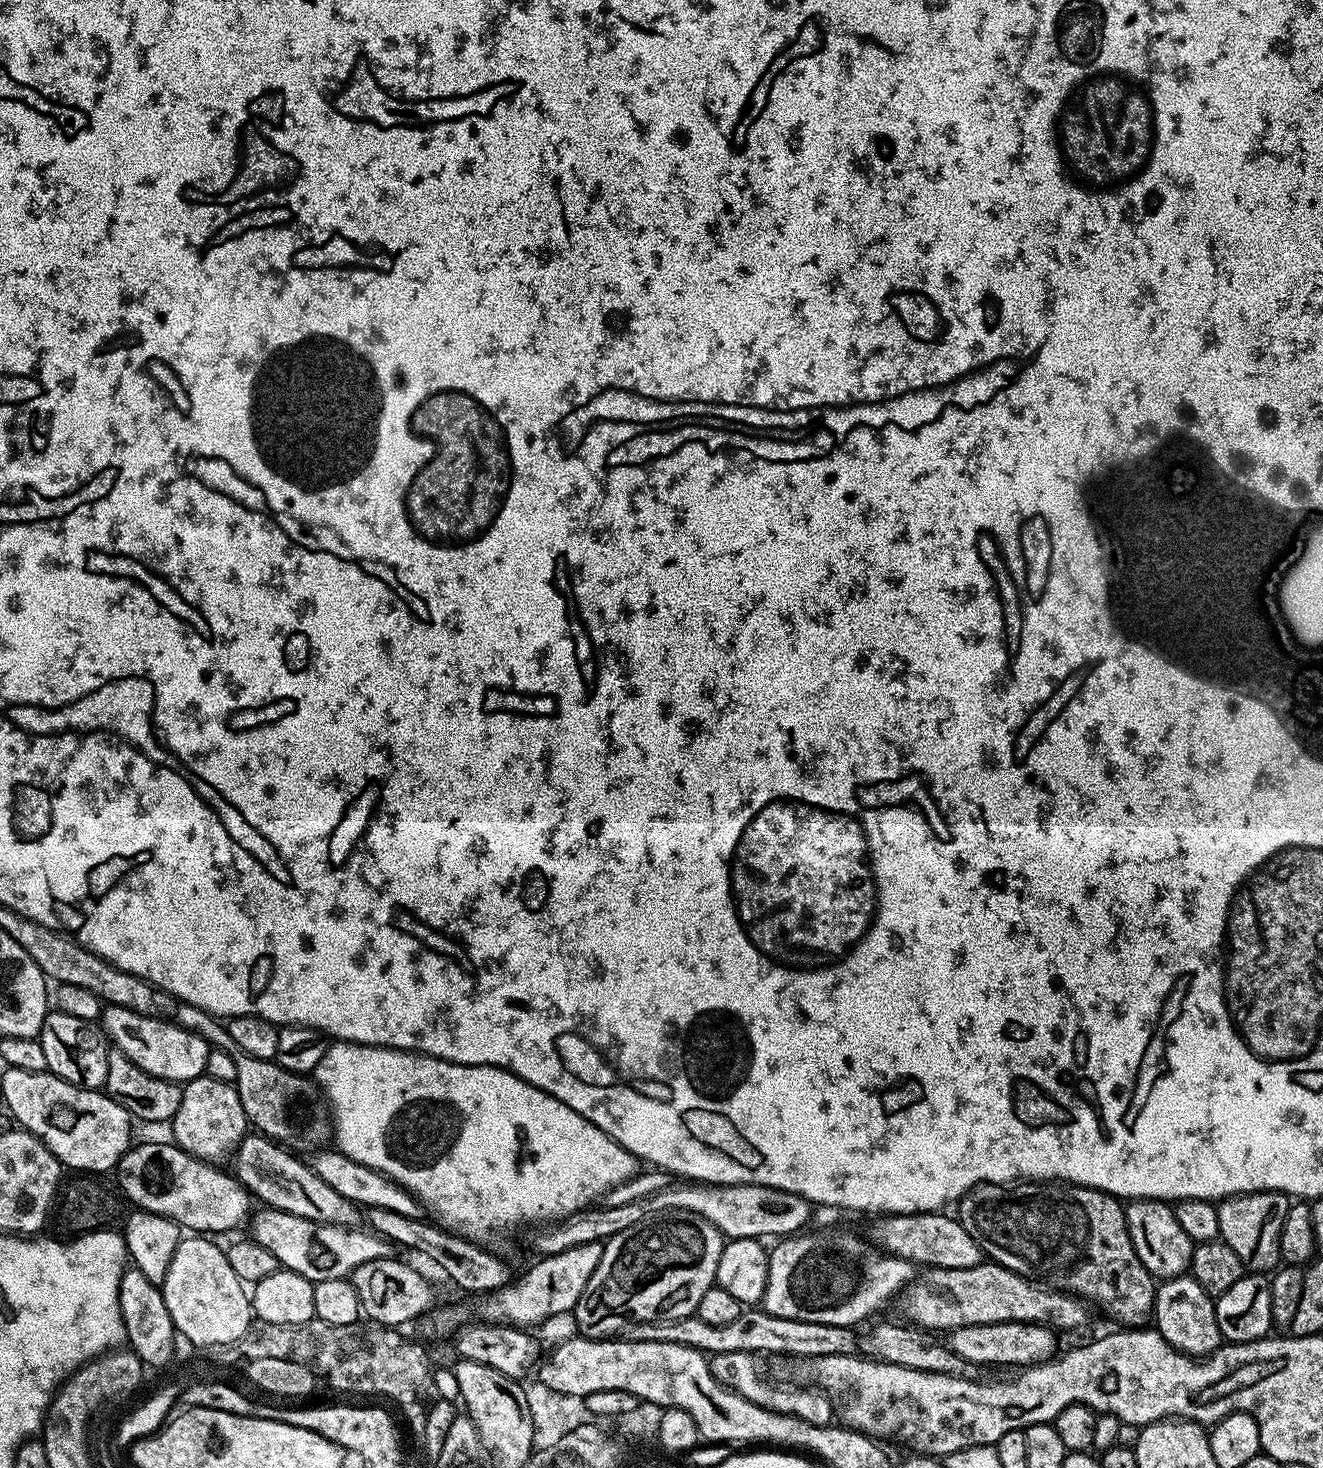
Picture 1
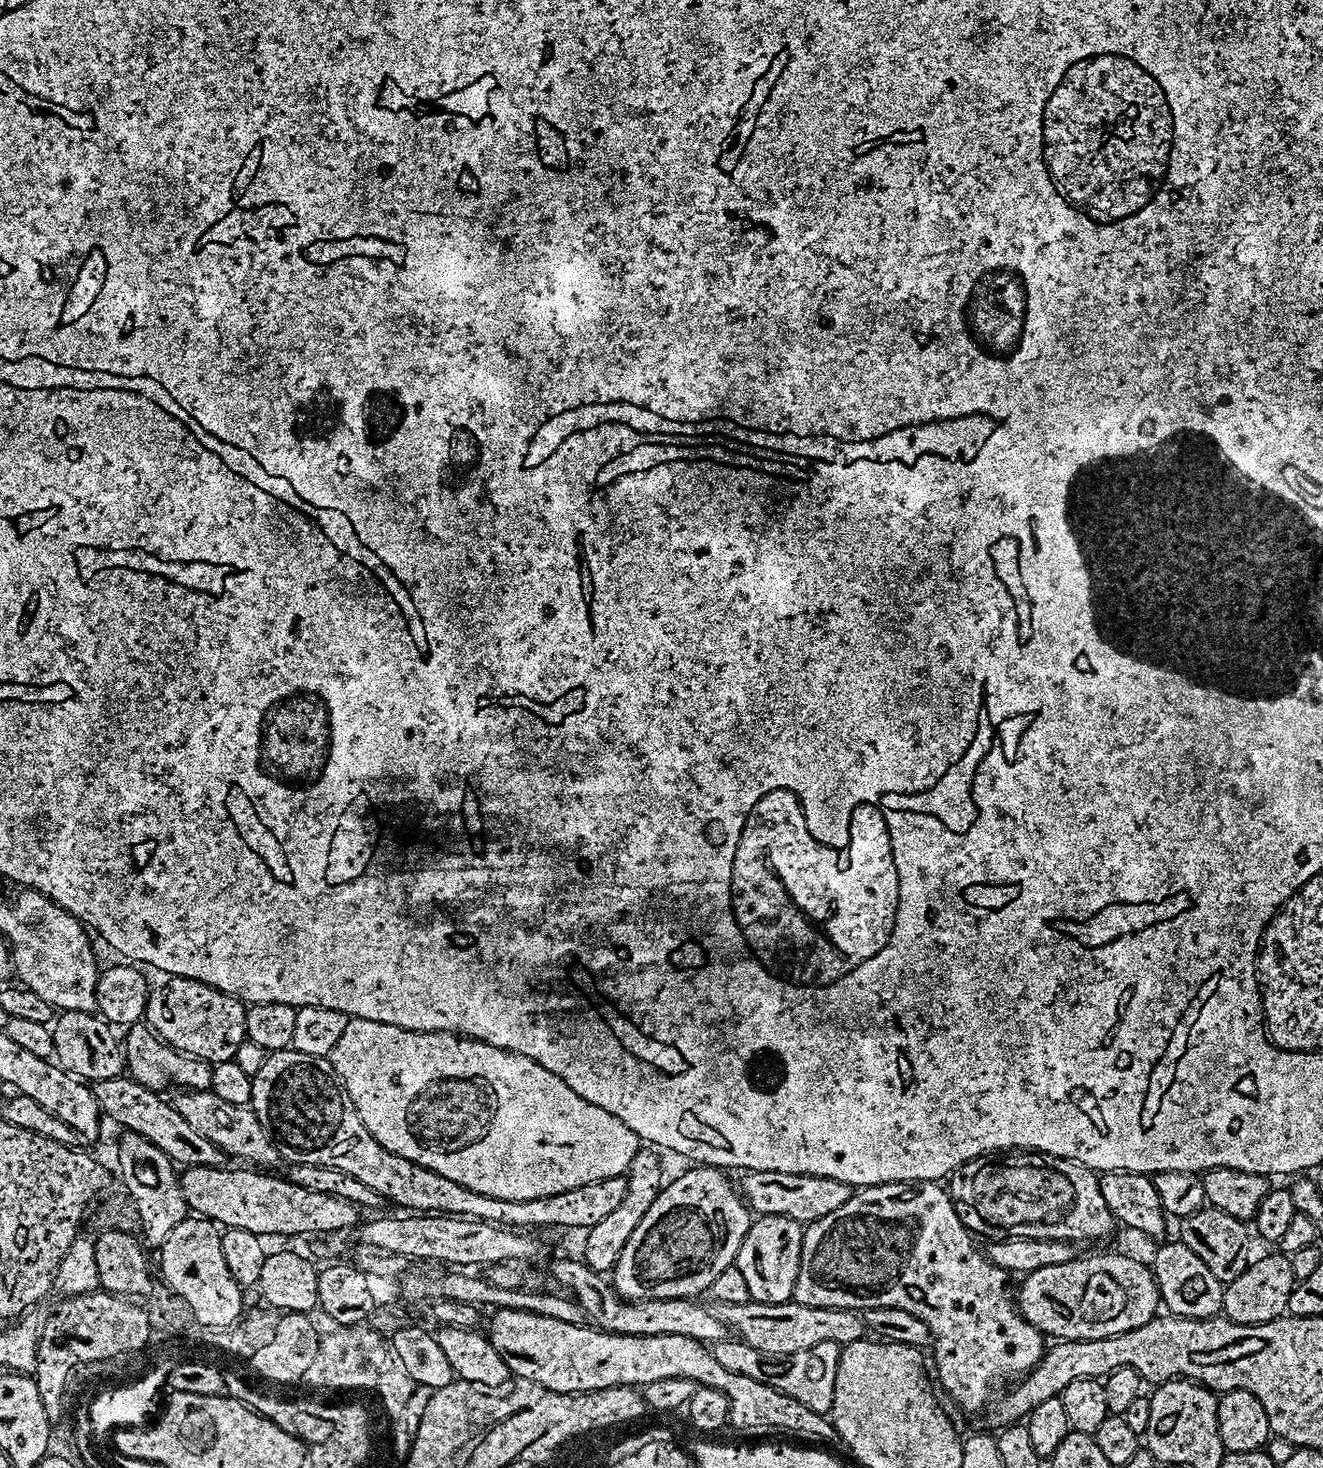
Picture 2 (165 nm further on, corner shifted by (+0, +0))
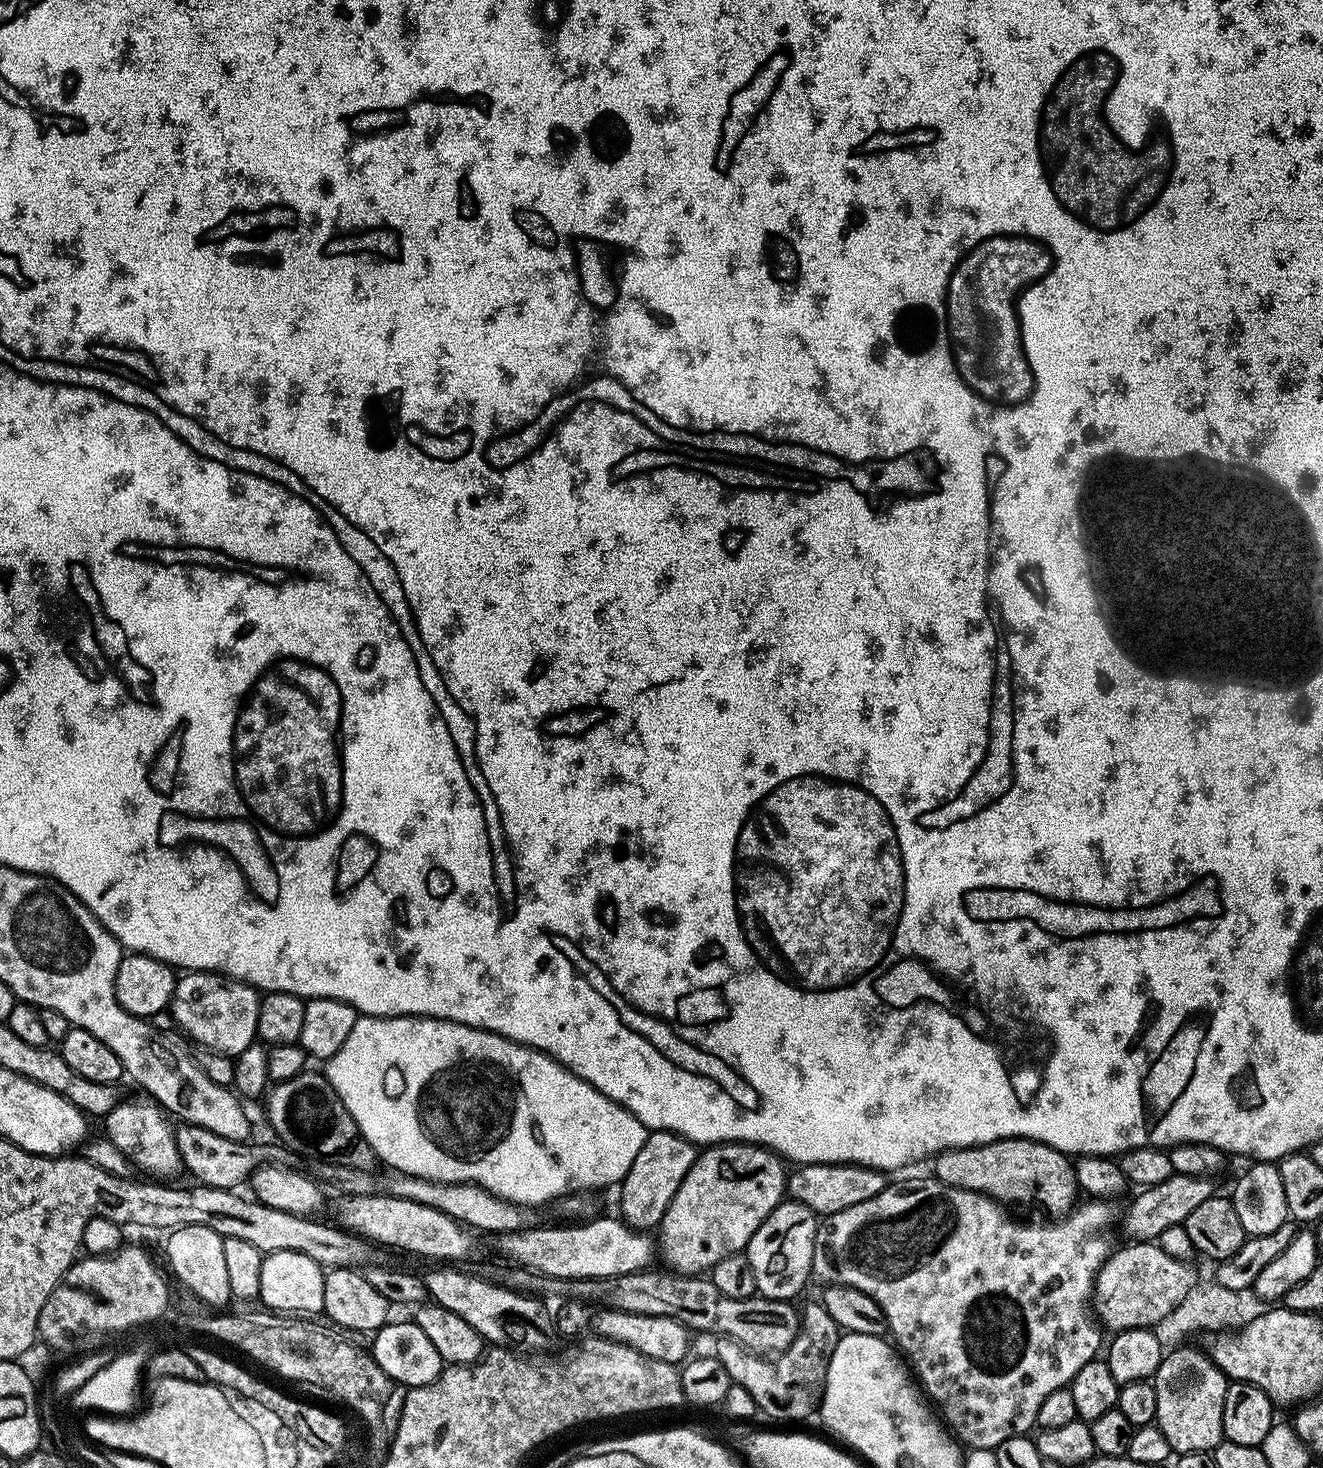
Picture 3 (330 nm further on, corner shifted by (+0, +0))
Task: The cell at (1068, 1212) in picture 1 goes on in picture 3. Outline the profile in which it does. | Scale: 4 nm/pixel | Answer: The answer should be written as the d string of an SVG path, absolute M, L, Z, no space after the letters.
M1013 1138L975 1144L973 1148L945 1148L935 1157L934 1163L935 1179L952 1188L965 1188L967 1192L991 1196L1004 1206L1028 1204L1033 1200L1038 1207L1048 1212L1068 1214L1077 1203L1078 1189L1073 1161L1057 1148L1041 1144L1038 1140Z

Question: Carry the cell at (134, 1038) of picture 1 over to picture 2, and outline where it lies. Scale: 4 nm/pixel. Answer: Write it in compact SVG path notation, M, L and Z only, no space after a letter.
M170 976L161 988L153 987L148 994L144 1020L149 1028L169 1047L195 1060L207 1060L215 1066L236 1059L238 1046L245 1040L245 1005L236 997L206 986L197 980Z

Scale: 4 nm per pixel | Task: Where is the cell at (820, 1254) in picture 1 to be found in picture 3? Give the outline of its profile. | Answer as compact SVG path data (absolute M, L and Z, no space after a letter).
M935 1178L908 1180L905 1184L889 1183L874 1198L866 1198L866 1202L858 1202L858 1206L838 1210L819 1221L814 1238L812 1276L825 1280L825 1285L857 1288L874 1298L874 1302L882 1306L891 1339L897 1345L904 1344L902 1352L910 1361L911 1371L922 1385L927 1399L938 1409L939 1415L946 1421L956 1439L969 1449L995 1450L1002 1442L1006 1442L1006 1438L1031 1433L1038 1418L1038 1406L1042 1406L1044 1399L1049 1394L1054 1394L1054 1390L1071 1385L1078 1370L1082 1370L1086 1362L1097 1359L1099 1352L1096 1351L1099 1348L1101 1351L1101 1329L1090 1315L1089 1297L1092 1295L1092 1285L1096 1283L1096 1274L1110 1255L1110 1247L1108 1248L1103 1234L1100 1233L1108 1224L1108 1208L1104 1202L1088 1203L1092 1204L1081 1203L1065 1219L1069 1219L1065 1224L1019 1224L1018 1221L1003 1216L1000 1213L1001 1205L991 1196L983 1196L980 1192L952 1188Z

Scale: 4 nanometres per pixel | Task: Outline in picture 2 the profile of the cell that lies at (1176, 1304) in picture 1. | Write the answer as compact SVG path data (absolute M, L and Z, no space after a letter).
M1179 1242L1162 1245L1156 1257L1150 1260L1150 1267L1160 1291L1161 1305L1171 1315L1179 1316L1182 1320L1210 1320L1221 1315L1226 1286L1214 1278L1206 1262L1202 1262L1202 1258L1198 1258L1190 1246Z

